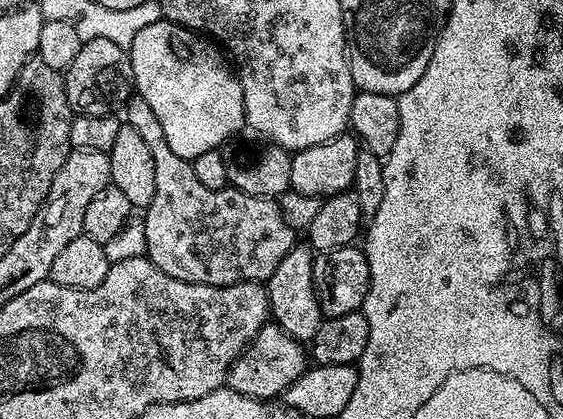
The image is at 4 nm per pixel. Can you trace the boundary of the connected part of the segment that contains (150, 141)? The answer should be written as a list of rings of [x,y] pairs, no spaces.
[[[138,95],[126,102],[126,123],[142,135],[150,155],[154,155],[154,199],[143,210],[147,258],[174,279],[195,285],[233,285],[243,281],[267,282],[274,267],[286,259],[298,233],[282,219],[275,200],[251,197],[231,187],[210,191],[194,176],[194,167],[186,157],[174,155],[158,115]]]

